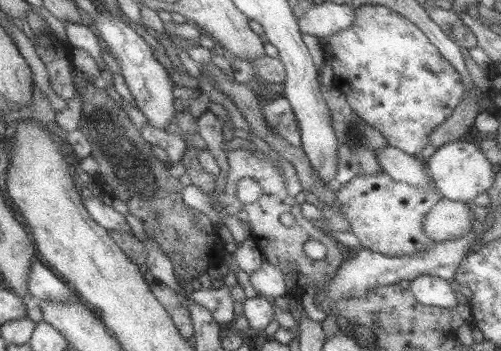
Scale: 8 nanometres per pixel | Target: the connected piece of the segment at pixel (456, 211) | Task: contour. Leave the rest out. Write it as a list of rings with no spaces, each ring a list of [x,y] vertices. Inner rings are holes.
[[[440,199],[426,213],[422,231],[433,242],[450,241],[468,236],[474,213],[466,203]]]

